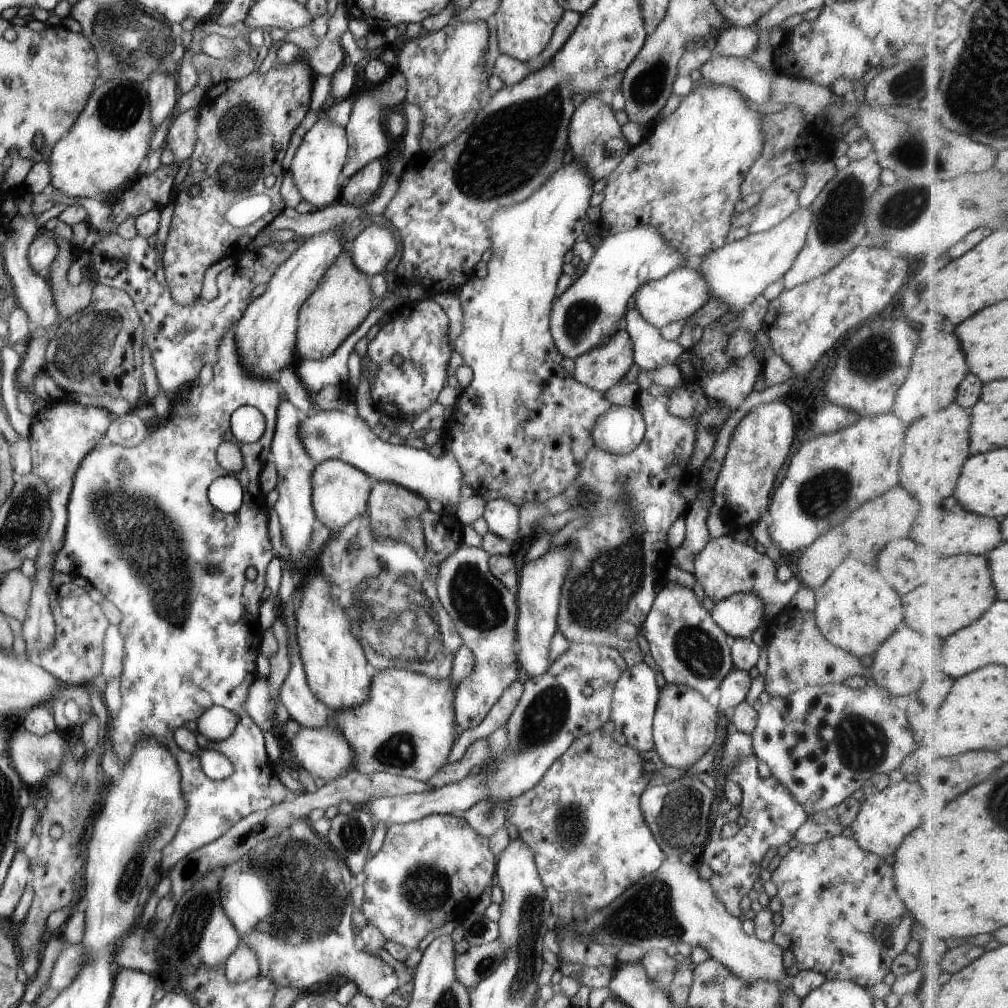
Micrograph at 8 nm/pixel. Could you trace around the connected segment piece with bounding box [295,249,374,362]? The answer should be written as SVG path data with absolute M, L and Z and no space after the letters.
M348 249L340 251L300 307L295 348L297 362L330 356L364 322L373 309L370 283L371 279L354 264Z

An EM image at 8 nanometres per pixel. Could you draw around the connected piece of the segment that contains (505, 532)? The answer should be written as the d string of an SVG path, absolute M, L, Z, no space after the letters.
M492 499L485 506L483 514L492 534L504 538L510 544L516 542L518 537L519 508L504 499Z

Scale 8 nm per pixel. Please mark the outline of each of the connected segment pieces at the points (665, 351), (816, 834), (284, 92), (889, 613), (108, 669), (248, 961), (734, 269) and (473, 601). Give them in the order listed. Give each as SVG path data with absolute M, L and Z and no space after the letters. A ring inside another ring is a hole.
M637 308L626 311L626 332L631 338L634 362L644 371L656 371L667 364L678 365L686 350L677 340L666 341L660 329L649 323Z
M850 795L828 810L809 814L806 822L796 831L796 840L811 845L841 835L845 828L851 826L859 813L861 803L861 800L856 800Z
M302 58L279 67L277 61L266 74L258 70L235 81L213 84L198 107L197 139L190 156L192 163L177 192L161 259L171 295L181 305L189 305L199 298L204 272L209 266L222 258L242 256L256 235L285 208L281 195L286 173L283 158L294 129L310 110L316 72L308 60ZM194 184L202 188L197 198L188 194ZM253 194L268 195L273 200L268 215L245 227L232 226L225 217L226 211L236 201Z
M846 559L815 591L815 621L828 642L857 657L873 656L876 649L902 625L901 595L875 565Z
M110 624L104 634L104 654L102 655L102 674L106 685L115 679L120 680L125 658L125 640L116 624Z
M240 943L225 960L225 975L233 983L252 978L259 973L256 951L247 944Z
M798 205L796 210L776 226L761 233L749 233L744 239L724 243L704 256L697 267L709 284L711 297L729 304L729 312L740 314L764 289L780 280L804 248L807 232L813 224L814 211Z
M462 542L441 562L437 593L444 610L450 615L459 635L475 658L474 672L457 686L454 697L455 731L460 735L478 726L502 692L518 678L517 642L517 595L508 590L492 573L488 552Z

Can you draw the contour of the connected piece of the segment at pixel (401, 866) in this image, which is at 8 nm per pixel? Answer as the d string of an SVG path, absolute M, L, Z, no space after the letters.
M438 813L425 816L423 819L417 821L389 825L387 826L382 847L374 856L372 856L372 858L370 858L370 860L365 862L362 875L360 876L360 880L365 890L362 912L364 913L367 922L382 932L385 940L396 942L396 944L402 944L402 946L409 951L414 950L424 936L426 936L426 934L428 934L431 930L434 930L434 928L440 928L440 926L450 922L451 920L462 923L473 912L472 909L476 906L476 902L480 900L480 896L486 892L486 888L490 885L494 887L496 867L496 855L489 847L489 837L478 834L474 828L467 824L466 819L463 816Z

